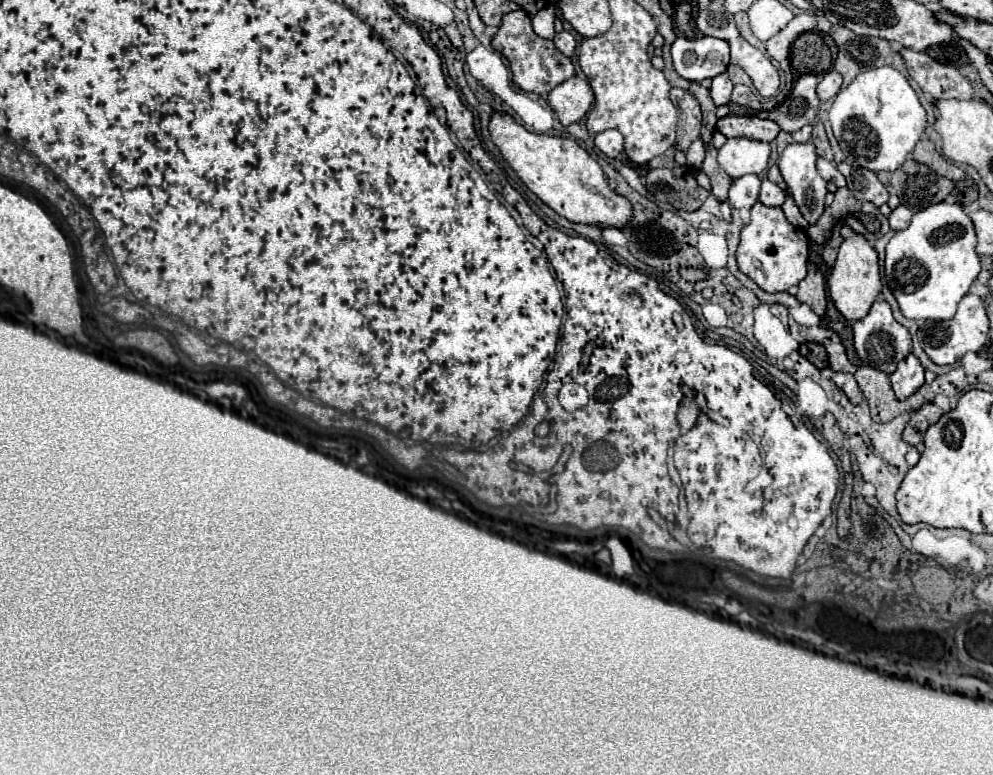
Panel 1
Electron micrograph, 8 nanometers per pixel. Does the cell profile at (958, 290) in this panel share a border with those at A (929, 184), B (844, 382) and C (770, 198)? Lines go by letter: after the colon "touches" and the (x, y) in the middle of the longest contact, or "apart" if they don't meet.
A: touches (928, 205)
B: apart
C: apart

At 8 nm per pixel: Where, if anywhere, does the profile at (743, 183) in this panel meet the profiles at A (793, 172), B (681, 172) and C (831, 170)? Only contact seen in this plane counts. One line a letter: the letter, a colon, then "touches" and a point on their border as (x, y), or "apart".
A: apart
B: apart
C: apart

